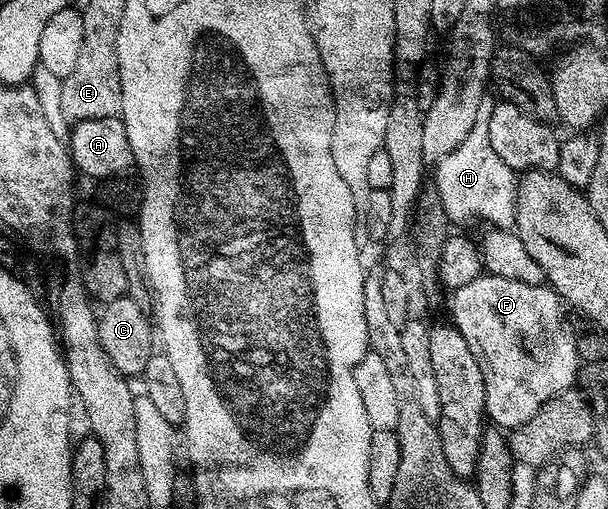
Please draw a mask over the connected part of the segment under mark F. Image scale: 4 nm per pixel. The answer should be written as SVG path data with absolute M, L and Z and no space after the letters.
M482 274L474 278L473 282L468 282L465 286L454 289L449 296L449 304L451 300L451 316L455 329L457 329L465 338L465 342L469 342L469 350L473 350L473 358L477 358L477 366L481 366L481 374L485 380L485 406L487 407L487 416L492 425L498 426L503 430L514 430L520 428L525 422L529 422L529 418L533 418L533 414L537 414L537 410L545 402L549 402L549 398L553 398L557 394L564 392L566 388L572 387L576 383L577 377L580 375L581 361L577 354L577 346L572 329L567 328L567 324L563 321L564 301L559 299L554 288L546 283L537 285L529 285L523 281L513 281L509 278L499 277L490 274Z

